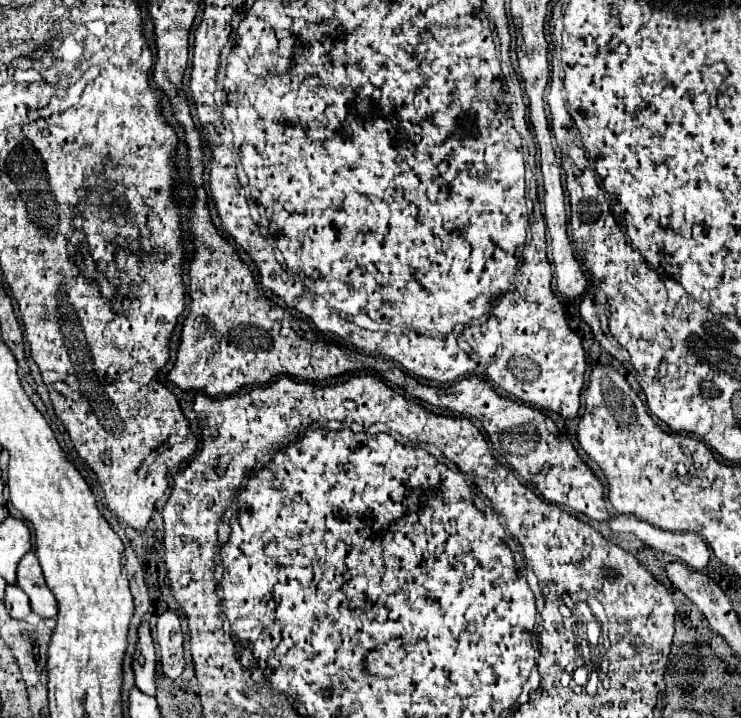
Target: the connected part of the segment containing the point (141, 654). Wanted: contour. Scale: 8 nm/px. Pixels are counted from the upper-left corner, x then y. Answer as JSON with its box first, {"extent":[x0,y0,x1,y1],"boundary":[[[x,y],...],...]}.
{"extent":[133,624,157,696],"boundary":[[[141,624],[139,628],[139,644],[133,660],[133,670],[135,670],[135,684],[141,692],[155,696],[157,686],[155,686],[155,644],[149,632],[149,624]]]}

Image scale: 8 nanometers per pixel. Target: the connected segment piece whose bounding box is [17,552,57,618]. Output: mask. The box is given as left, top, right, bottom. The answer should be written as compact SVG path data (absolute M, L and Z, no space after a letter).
M27 552L17 568L17 586L29 596L31 610L41 618L55 618L57 604L53 592L47 588L43 580L43 572L39 560L33 552Z

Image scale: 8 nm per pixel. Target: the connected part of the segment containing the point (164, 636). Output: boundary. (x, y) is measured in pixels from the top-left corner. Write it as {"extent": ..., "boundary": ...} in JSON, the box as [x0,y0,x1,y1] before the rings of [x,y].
{"extent":[157,610,185,680],"boundary":[[[167,610],[157,618],[157,642],[163,674],[169,676],[171,680],[179,678],[185,666],[185,658],[183,658],[183,630],[179,616],[175,612]]]}

